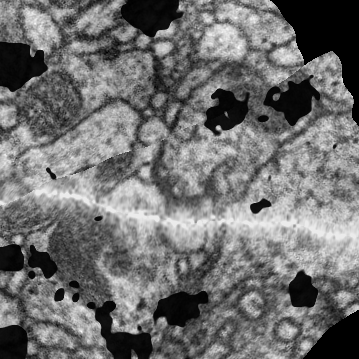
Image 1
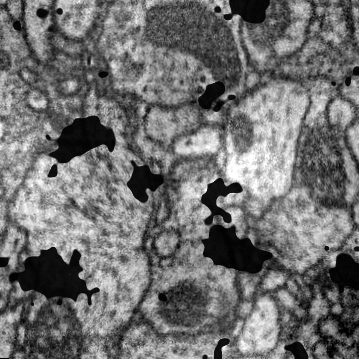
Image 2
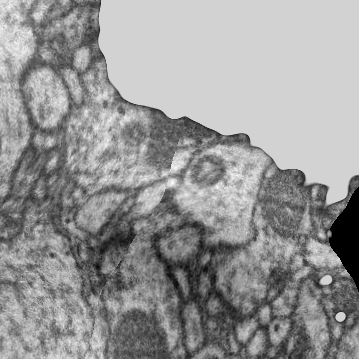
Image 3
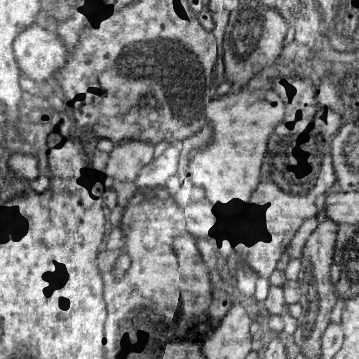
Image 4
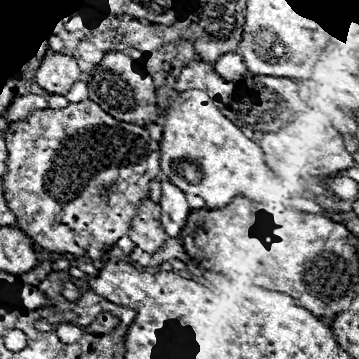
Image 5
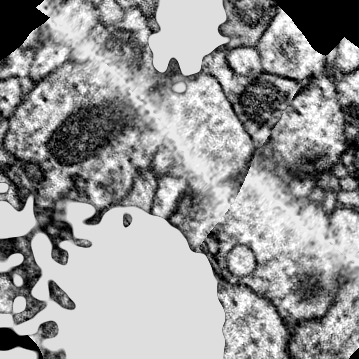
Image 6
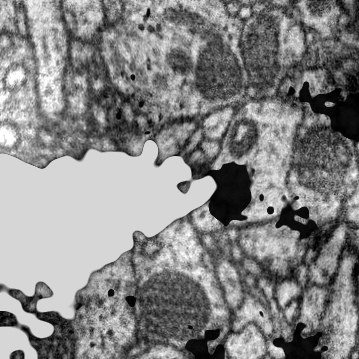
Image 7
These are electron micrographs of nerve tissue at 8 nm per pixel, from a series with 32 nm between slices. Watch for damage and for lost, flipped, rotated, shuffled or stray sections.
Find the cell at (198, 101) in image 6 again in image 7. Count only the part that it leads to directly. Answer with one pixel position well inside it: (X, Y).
(258, 146)

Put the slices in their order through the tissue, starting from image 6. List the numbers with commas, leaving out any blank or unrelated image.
6, 2, 5, 4, 1, 3, 7

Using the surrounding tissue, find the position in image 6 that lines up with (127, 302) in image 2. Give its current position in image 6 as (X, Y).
(273, 325)

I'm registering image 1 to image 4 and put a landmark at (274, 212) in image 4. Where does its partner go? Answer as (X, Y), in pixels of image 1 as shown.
(99, 83)

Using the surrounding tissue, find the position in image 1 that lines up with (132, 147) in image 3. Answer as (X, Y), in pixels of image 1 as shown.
(127, 251)

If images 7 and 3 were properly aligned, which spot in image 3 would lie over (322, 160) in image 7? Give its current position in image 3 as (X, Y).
(282, 201)

